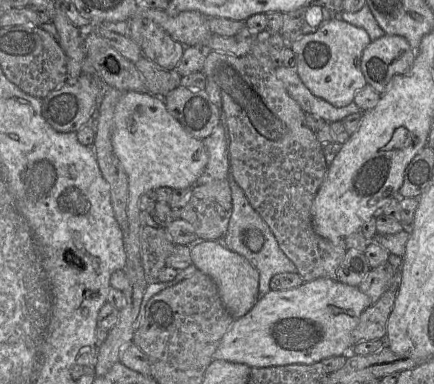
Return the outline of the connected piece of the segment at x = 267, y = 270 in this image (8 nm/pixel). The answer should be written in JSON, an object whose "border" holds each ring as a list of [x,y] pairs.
{"border":[[[272,231],[264,237],[264,244],[262,249],[255,254],[248,255],[248,257],[232,248],[229,250],[245,257],[253,267],[259,272],[259,296],[262,297],[270,289],[270,281],[272,277],[279,273],[289,272],[296,273],[295,264],[283,253]]]}

